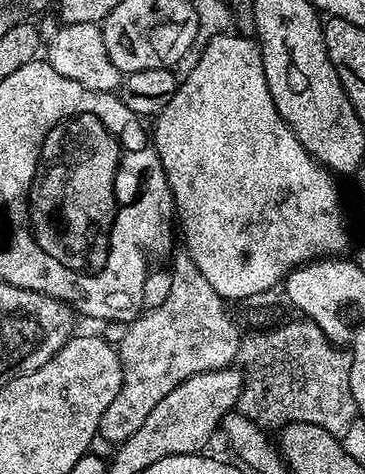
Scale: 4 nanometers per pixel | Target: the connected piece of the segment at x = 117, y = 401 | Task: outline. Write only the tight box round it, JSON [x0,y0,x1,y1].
[98,255,240,445]

